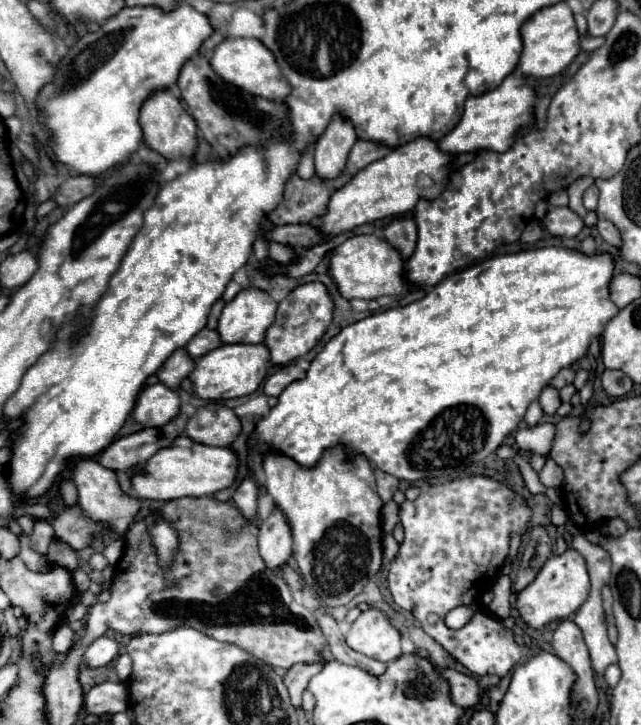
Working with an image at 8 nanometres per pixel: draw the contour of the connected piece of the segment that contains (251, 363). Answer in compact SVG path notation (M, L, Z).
M221 345L211 353L203 355L195 361L195 369L189 373L189 381L193 383L193 393L201 399L219 401L219 399L235 399L251 395L259 383L267 377L269 357L265 345Z

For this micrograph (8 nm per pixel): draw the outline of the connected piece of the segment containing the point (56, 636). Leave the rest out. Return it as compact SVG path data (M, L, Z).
M61 625L53 633L53 651L55 653L67 653L73 647L75 631L69 625Z

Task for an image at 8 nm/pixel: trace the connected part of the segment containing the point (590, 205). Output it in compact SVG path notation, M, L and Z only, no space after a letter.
M591 185L585 193L583 193L583 205L587 211L593 211L597 207L597 199L599 199L599 191L595 185Z

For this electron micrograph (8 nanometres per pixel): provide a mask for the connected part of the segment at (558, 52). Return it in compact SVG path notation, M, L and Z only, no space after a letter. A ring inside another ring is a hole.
M557 3L531 15L521 27L521 39L523 39L523 51L517 69L525 77L533 79L545 79L561 73L579 53L579 33L567 3Z

